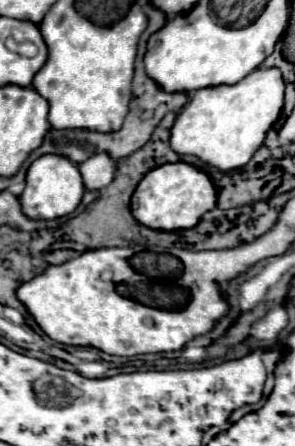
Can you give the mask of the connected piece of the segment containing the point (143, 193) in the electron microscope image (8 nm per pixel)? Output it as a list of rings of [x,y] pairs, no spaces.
[[[175,162],[153,168],[145,178],[139,182],[137,190],[131,196],[131,214],[133,218],[153,230],[173,232],[197,226],[201,216],[213,210],[217,204],[217,190],[211,184],[209,176],[191,164]]]

